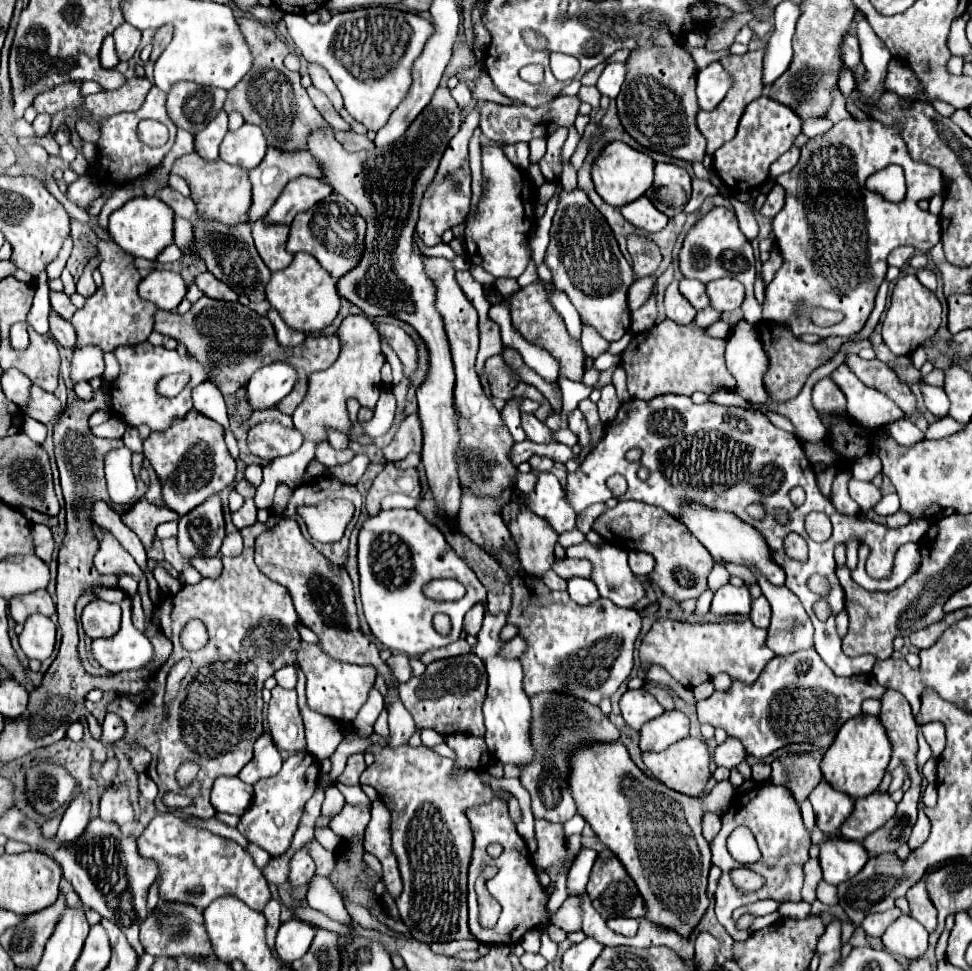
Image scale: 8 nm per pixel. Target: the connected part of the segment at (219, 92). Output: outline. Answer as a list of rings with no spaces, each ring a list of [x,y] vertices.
[[[176,82],[168,94],[168,112],[172,122],[190,134],[204,130],[224,106],[228,92],[224,88],[206,88],[192,82]]]

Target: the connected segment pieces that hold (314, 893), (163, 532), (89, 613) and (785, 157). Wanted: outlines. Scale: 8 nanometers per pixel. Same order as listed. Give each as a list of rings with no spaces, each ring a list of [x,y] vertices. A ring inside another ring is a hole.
[[[314,874],[314,876],[312,876],[306,900],[308,900],[308,904],[310,904],[312,908],[328,914],[328,916],[334,918],[334,920],[344,922],[346,916],[348,916],[348,912],[346,912],[346,908],[344,908],[344,904],[342,904],[340,892],[336,890],[336,886],[334,886],[328,878],[324,878],[324,876],[320,876],[320,874]]]
[[[178,520],[159,525],[156,528],[157,537],[162,540],[175,536],[177,534],[177,525]]]
[[[92,600],[84,606],[82,626],[90,638],[110,638],[120,628],[120,606],[104,600]]]
[[[792,146],[788,152],[784,152],[784,154],[770,166],[770,180],[774,182],[780,174],[792,170],[792,168],[796,166],[796,162],[798,162],[798,156],[800,156],[800,148],[796,148],[796,146]]]

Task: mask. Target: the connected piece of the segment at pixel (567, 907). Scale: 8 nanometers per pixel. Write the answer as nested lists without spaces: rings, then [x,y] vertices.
[[[568,898],[560,912],[558,912],[558,924],[566,932],[580,932],[582,930],[582,908],[578,898]]]

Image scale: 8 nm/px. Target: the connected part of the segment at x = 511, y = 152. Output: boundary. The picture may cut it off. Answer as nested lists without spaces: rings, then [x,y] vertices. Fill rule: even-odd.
[[[520,142],[520,144],[510,144],[510,146],[502,146],[502,150],[504,150],[506,158],[508,158],[516,168],[528,170],[528,166],[530,166],[530,160],[528,160],[530,150],[528,150],[528,144],[524,144],[524,142]]]

